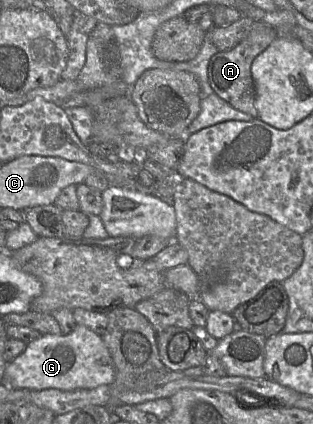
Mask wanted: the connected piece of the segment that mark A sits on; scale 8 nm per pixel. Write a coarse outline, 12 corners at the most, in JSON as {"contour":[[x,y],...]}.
{"contour":[[254,21],[248,35],[208,64],[214,91],[258,117],[251,65],[275,39]]}

